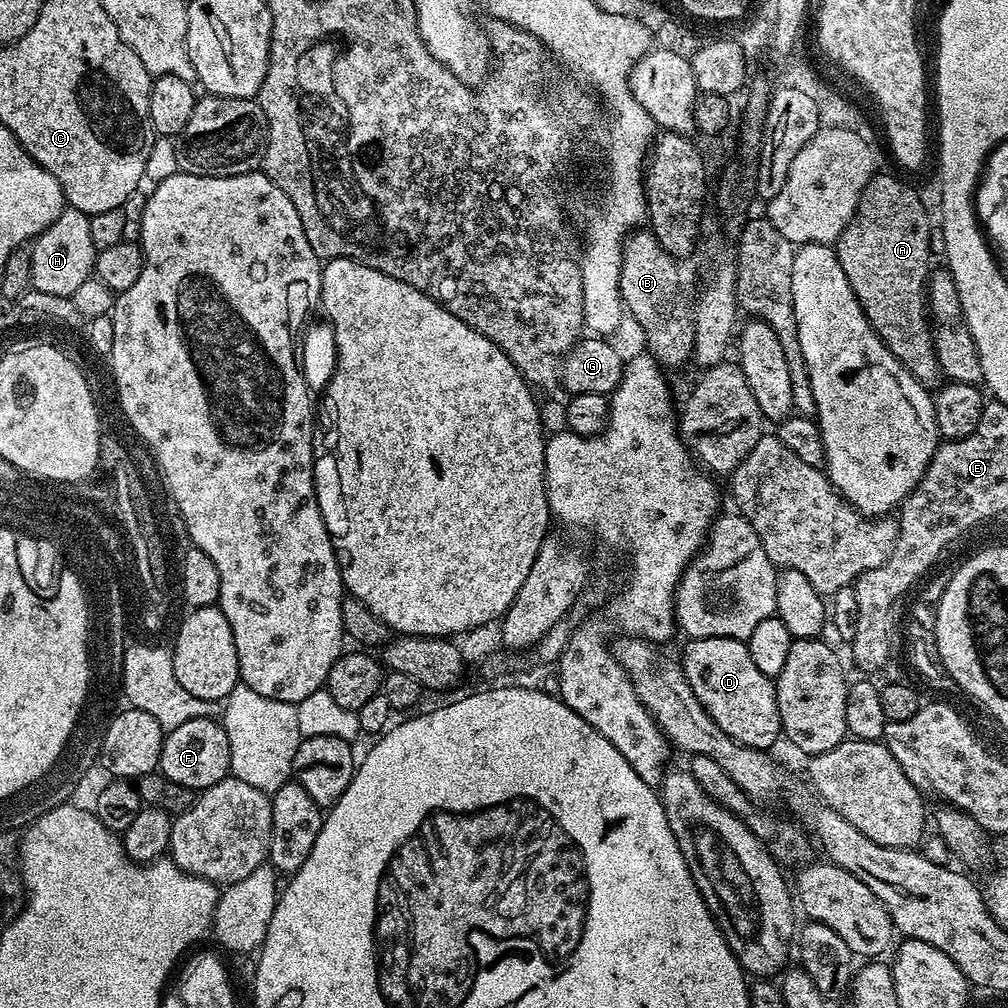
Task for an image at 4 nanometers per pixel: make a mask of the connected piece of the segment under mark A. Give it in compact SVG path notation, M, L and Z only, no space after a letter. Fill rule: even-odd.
M873 175L865 184L852 221L834 241L836 257L880 340L925 386L942 380L926 303L932 224L920 196L896 176Z

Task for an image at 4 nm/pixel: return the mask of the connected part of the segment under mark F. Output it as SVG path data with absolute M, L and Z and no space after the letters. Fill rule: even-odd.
M207 716L190 718L190 722L182 722L182 726L167 729L158 771L160 775L170 778L170 782L178 782L178 786L186 786L193 790L203 790L229 779L230 742L227 741L223 723L219 719Z

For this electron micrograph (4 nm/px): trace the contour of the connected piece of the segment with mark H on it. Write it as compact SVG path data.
M65 207L60 217L54 221L45 232L31 241L30 251L32 253L32 288L46 294L58 294L59 296L70 296L82 282L86 282L93 275L96 267L97 248L90 238L90 218L85 212L76 208Z

